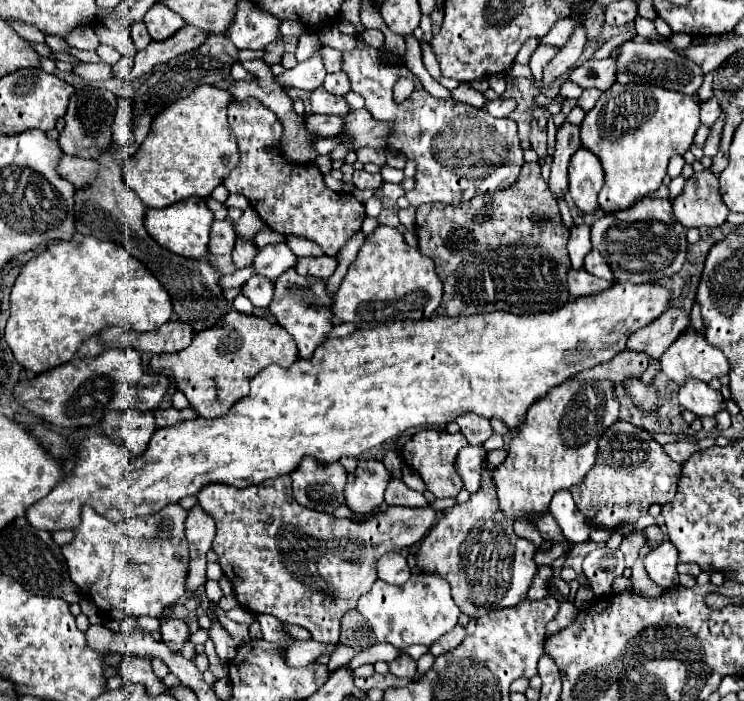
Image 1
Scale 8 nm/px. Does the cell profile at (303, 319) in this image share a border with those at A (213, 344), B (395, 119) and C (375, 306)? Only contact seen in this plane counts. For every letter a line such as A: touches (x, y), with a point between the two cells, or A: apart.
A: touches (292, 337)
B: apart
C: touches (331, 306)

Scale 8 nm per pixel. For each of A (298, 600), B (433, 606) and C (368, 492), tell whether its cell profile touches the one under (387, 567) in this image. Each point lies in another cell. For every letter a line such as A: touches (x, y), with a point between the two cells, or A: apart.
A: touches (382, 556)
B: touches (395, 584)
C: apart

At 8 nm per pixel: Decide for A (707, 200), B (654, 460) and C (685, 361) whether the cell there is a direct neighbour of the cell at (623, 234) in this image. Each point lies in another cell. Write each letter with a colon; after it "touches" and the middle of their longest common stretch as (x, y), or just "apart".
A: touches (676, 217)
B: apart
C: apart

